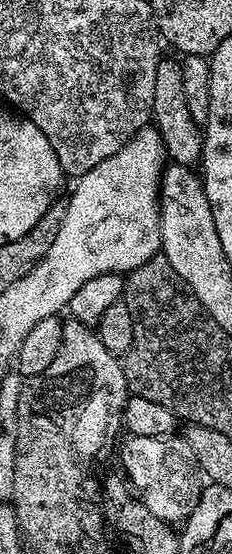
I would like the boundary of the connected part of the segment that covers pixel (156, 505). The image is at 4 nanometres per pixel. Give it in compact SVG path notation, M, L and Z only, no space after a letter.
M178 434L126 438L122 444L122 468L134 487L133 495L156 518L170 526L181 525L190 517L204 487L196 454L192 454L192 446Z

